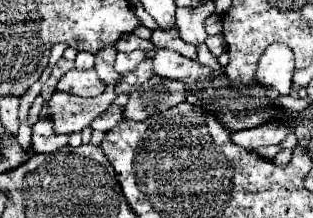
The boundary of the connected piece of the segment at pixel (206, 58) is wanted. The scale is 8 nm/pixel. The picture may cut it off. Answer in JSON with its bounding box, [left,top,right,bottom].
[196,44,222,72]

